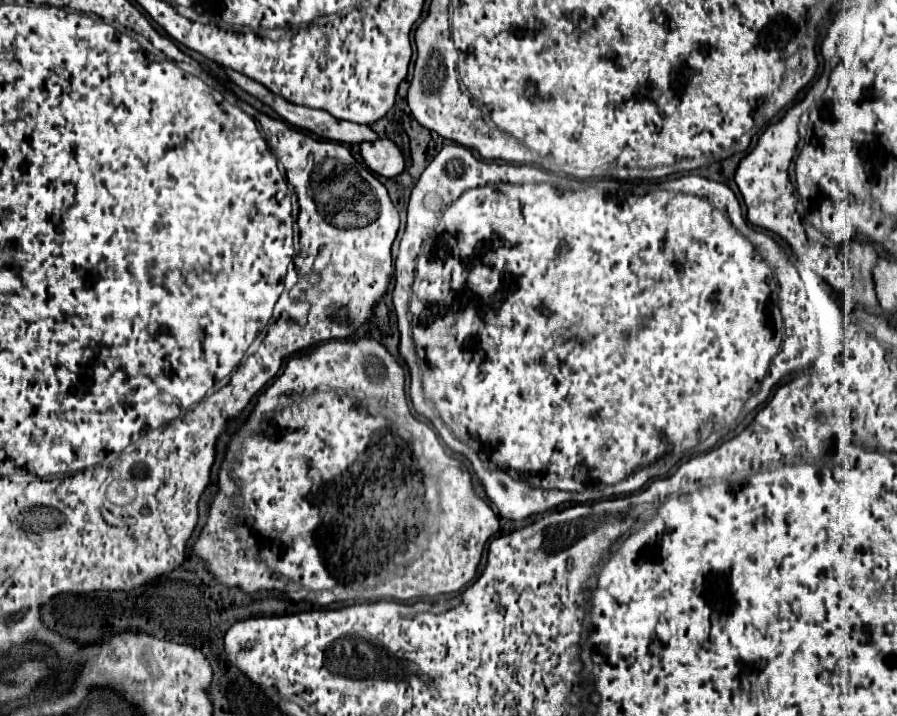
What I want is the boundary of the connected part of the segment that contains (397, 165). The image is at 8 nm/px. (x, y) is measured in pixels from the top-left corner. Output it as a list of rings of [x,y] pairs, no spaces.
[[[378,139],[374,143],[362,143],[360,153],[366,165],[382,177],[398,177],[404,171],[404,157],[390,139]]]

